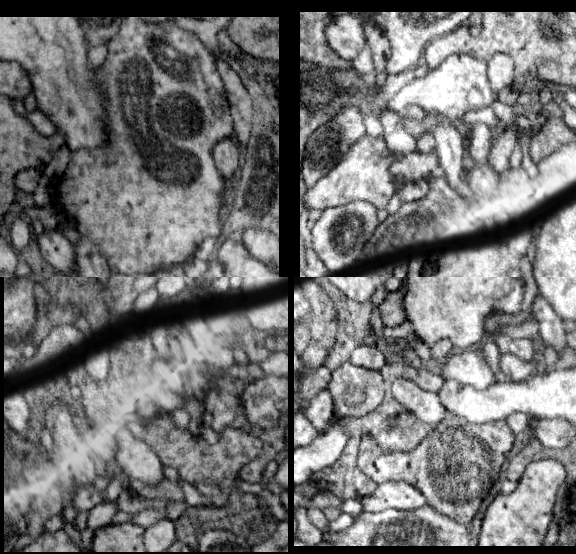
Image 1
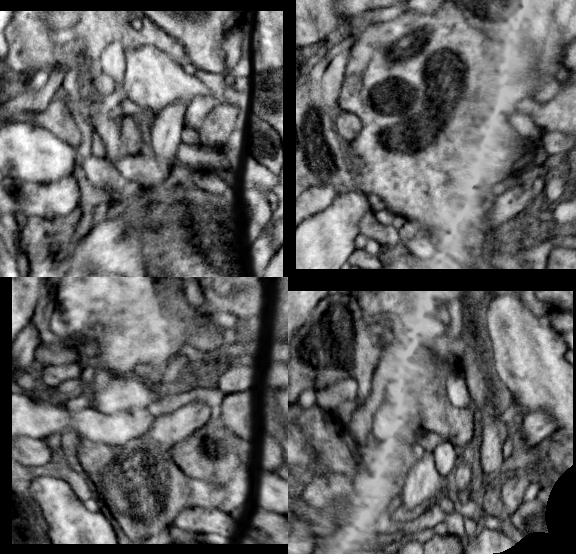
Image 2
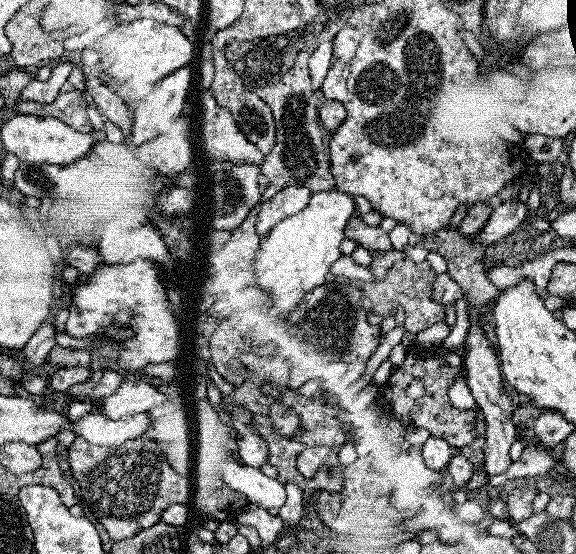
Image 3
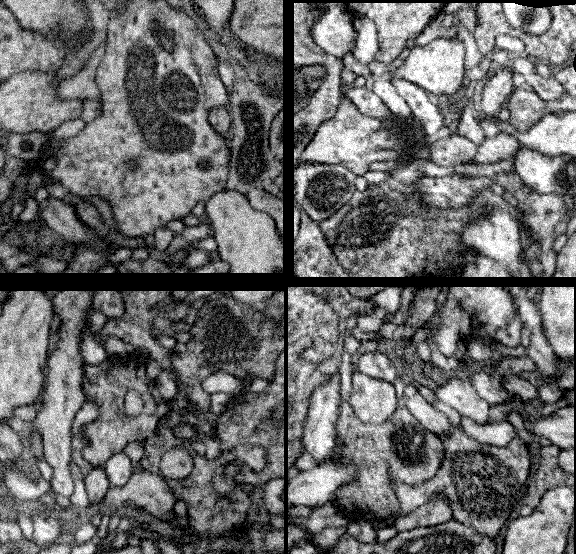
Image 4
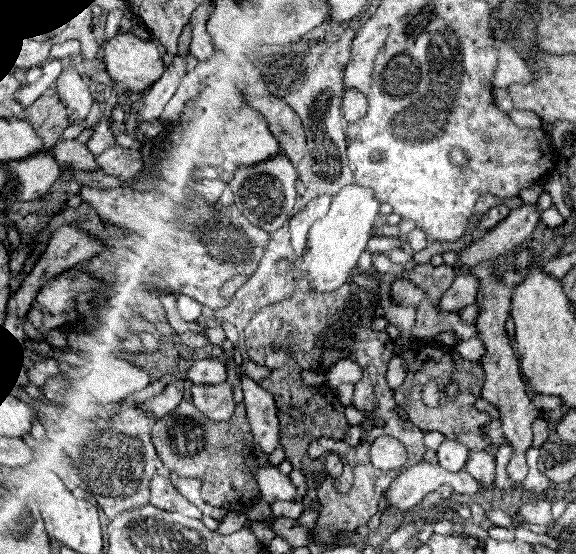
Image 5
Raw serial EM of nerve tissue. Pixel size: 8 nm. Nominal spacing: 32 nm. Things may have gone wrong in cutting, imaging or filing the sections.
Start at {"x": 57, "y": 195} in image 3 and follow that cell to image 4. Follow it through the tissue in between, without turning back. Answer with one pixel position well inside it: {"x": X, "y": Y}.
{"x": 561, "y": 175}

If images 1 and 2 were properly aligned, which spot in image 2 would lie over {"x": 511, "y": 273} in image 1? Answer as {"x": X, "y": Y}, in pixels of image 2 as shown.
{"x": 67, "y": 288}

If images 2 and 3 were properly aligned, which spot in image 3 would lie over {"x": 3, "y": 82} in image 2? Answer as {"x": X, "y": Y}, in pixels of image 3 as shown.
{"x": 8, "y": 79}

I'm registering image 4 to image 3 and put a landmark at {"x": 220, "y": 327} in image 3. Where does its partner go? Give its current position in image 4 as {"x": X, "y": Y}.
{"x": 331, "y": 306}

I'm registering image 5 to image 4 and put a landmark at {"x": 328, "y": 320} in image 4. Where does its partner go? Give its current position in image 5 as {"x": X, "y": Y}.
{"x": 252, "y": 331}

